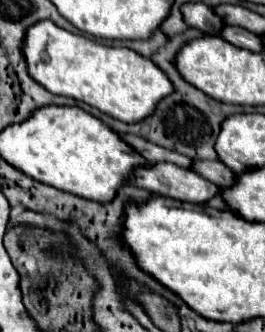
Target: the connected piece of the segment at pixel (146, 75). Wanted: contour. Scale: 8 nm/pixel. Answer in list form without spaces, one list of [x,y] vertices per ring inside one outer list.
[[[50,20],[36,22],[28,28],[24,56],[30,76],[46,90],[86,102],[122,122],[140,122],[152,116],[156,104],[174,92],[168,76],[156,64],[152,64],[150,58],[140,56],[130,48],[92,42],[90,38],[72,34]]]

